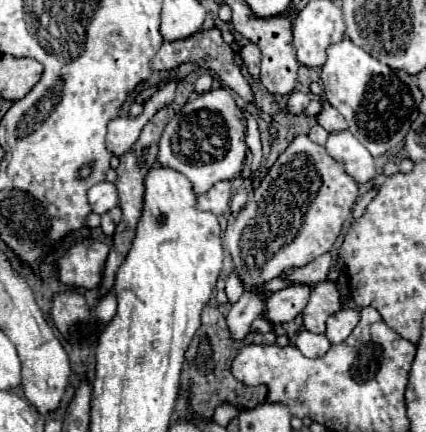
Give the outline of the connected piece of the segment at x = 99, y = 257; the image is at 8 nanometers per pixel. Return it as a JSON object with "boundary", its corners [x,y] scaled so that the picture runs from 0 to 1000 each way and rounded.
{"boundary":[[[216,551],[174,565],[136,606],[141,648],[160,662],[230,667],[239,653],[239,625],[254,583],[254,565],[239,565]]]}

